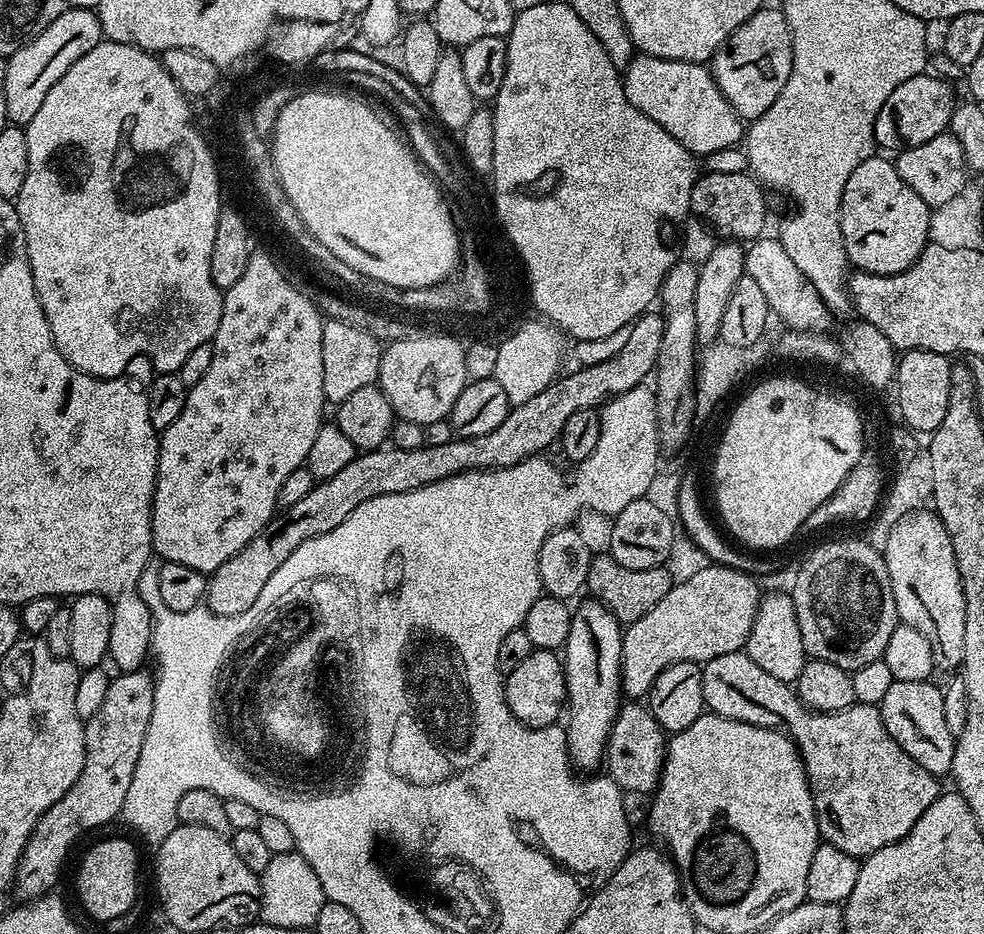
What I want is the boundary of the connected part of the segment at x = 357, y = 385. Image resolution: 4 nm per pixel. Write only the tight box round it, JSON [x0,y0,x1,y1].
[320,319,381,402]

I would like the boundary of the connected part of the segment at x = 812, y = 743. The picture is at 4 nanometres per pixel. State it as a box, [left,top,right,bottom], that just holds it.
[702,650,941,858]

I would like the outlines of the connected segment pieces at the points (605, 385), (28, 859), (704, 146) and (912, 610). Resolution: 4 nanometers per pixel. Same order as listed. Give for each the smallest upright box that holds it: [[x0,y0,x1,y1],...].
[[205,314,666,616],[14,670,156,902],[622,54,746,158],[882,511,966,669]]

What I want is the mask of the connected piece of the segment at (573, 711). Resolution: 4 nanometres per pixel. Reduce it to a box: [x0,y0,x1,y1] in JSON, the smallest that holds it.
[562,598,624,770]

